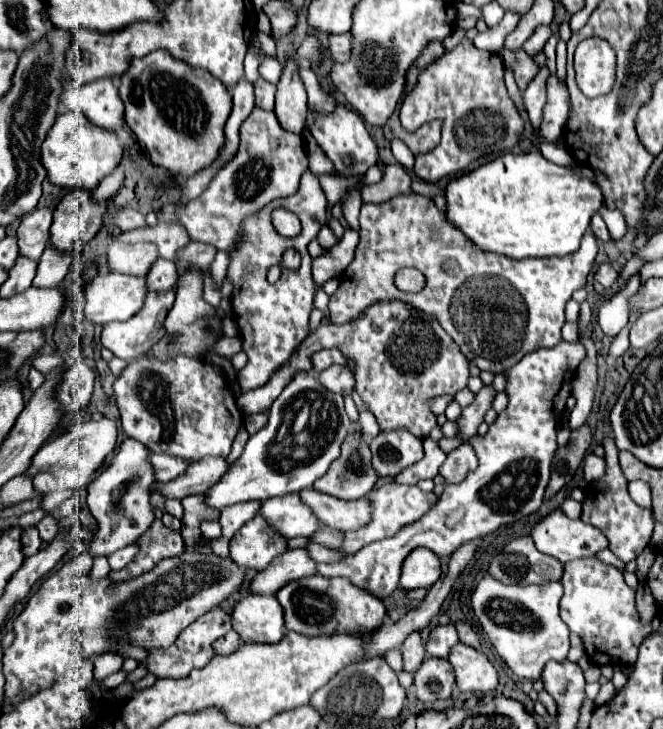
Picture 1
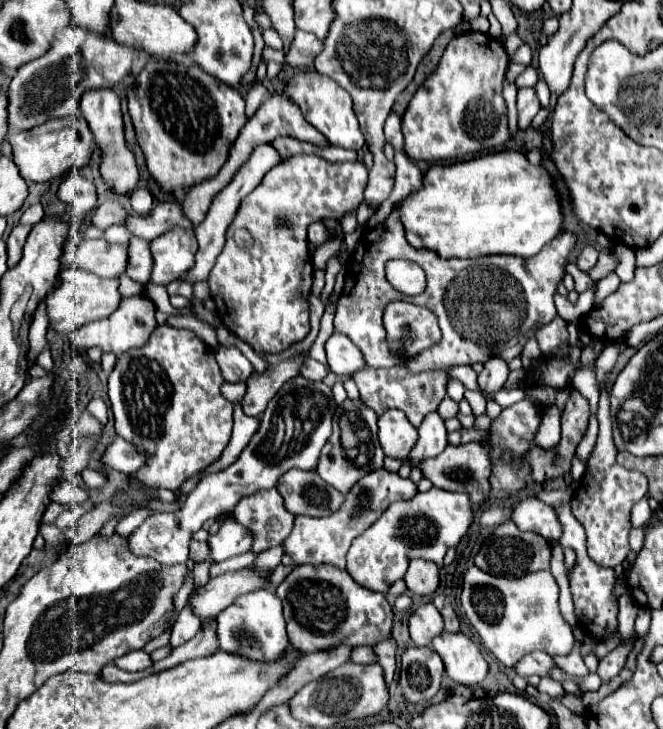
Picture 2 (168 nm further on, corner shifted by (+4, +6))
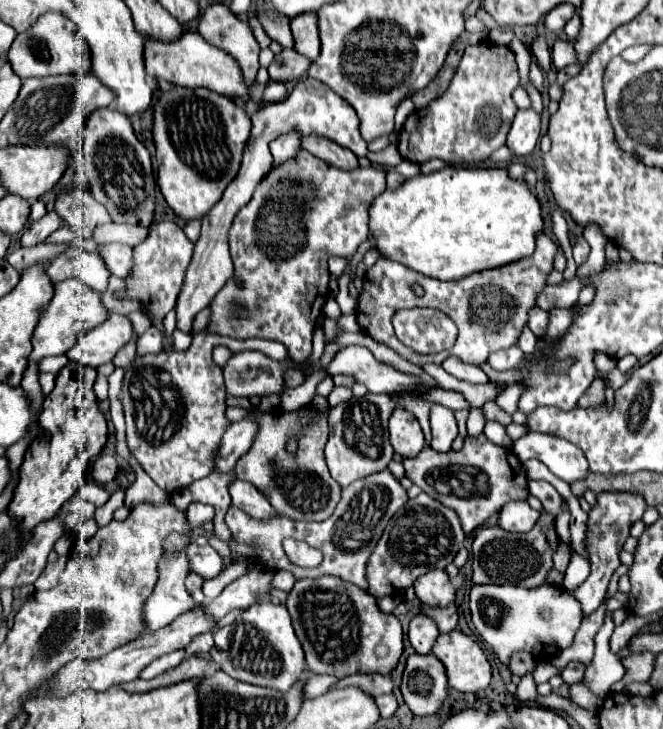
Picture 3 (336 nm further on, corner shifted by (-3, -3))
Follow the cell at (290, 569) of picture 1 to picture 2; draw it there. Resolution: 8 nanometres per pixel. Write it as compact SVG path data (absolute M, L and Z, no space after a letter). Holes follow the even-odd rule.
M243 568L239 572L227 572L209 580L201 586L191 598L191 610L197 618L215 618L225 610L237 596L269 586L269 578L263 580L263 574L253 568Z

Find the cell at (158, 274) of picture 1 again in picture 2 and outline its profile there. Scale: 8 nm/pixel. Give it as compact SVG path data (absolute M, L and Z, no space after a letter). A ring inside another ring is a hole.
M131 238L127 246L125 274L139 284L147 284L151 268L153 268L153 256L149 252L149 242L141 238Z

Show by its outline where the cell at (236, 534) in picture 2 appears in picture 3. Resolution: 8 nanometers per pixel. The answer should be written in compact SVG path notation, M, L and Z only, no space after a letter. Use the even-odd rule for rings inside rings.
M192 543L188 547L188 559L190 559L192 571L198 573L204 579L212 579L212 577L220 575L222 569L224 569L222 555L218 555L218 551L214 547L210 547L210 545L200 547L200 545Z

